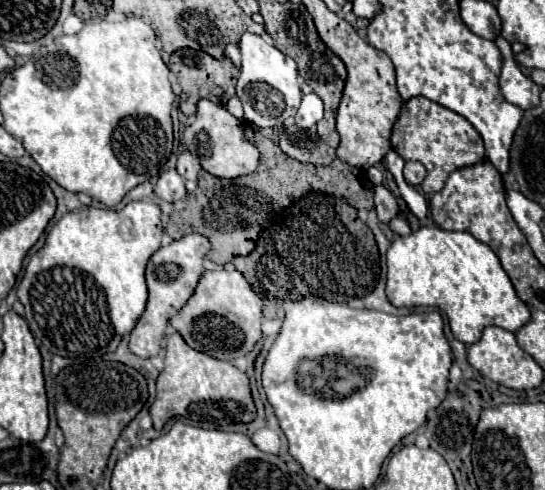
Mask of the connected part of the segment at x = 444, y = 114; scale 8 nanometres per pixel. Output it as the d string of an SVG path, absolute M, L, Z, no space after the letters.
M423 96L411 98L403 104L397 122L393 124L391 146L403 160L419 160L427 168L427 176L421 182L423 192L435 194L443 188L447 176L463 166L473 166L485 160L485 146L479 132L471 122L457 112L431 102Z

